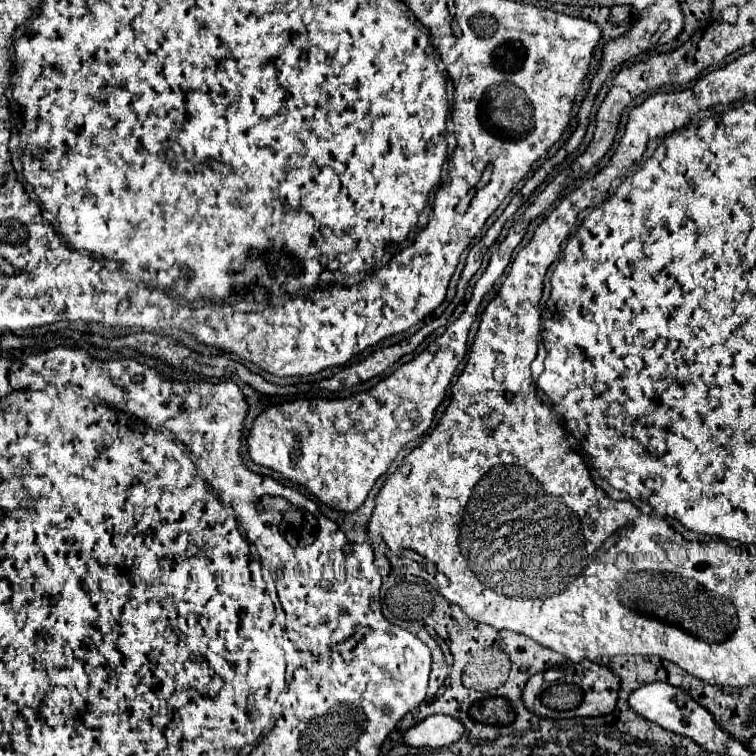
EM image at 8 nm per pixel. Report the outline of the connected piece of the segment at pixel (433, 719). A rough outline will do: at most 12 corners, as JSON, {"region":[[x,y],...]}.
{"region":[[431,715],[403,733],[411,747],[441,749],[463,735],[447,715]]}

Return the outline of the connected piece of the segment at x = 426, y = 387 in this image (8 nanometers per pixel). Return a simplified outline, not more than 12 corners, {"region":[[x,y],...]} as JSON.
{"region":[[508,231],[435,355],[369,391],[271,405],[251,461],[355,511],[431,427]]}

